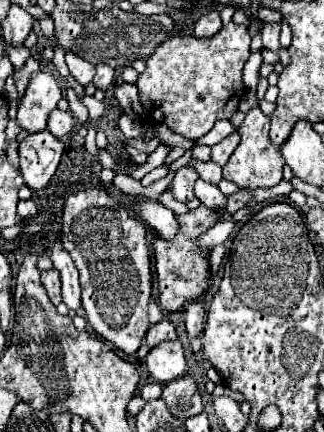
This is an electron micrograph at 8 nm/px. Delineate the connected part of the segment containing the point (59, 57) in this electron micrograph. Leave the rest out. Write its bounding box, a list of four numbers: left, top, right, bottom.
[51,45,70,85]

